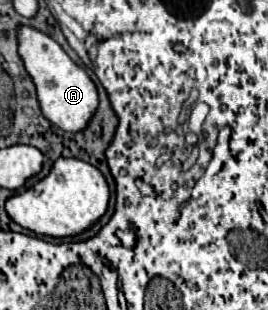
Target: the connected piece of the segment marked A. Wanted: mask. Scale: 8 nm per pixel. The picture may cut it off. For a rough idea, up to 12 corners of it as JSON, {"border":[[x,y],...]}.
{"border":[[19,26],[17,50],[43,116],[83,130],[97,88],[49,34]]}

